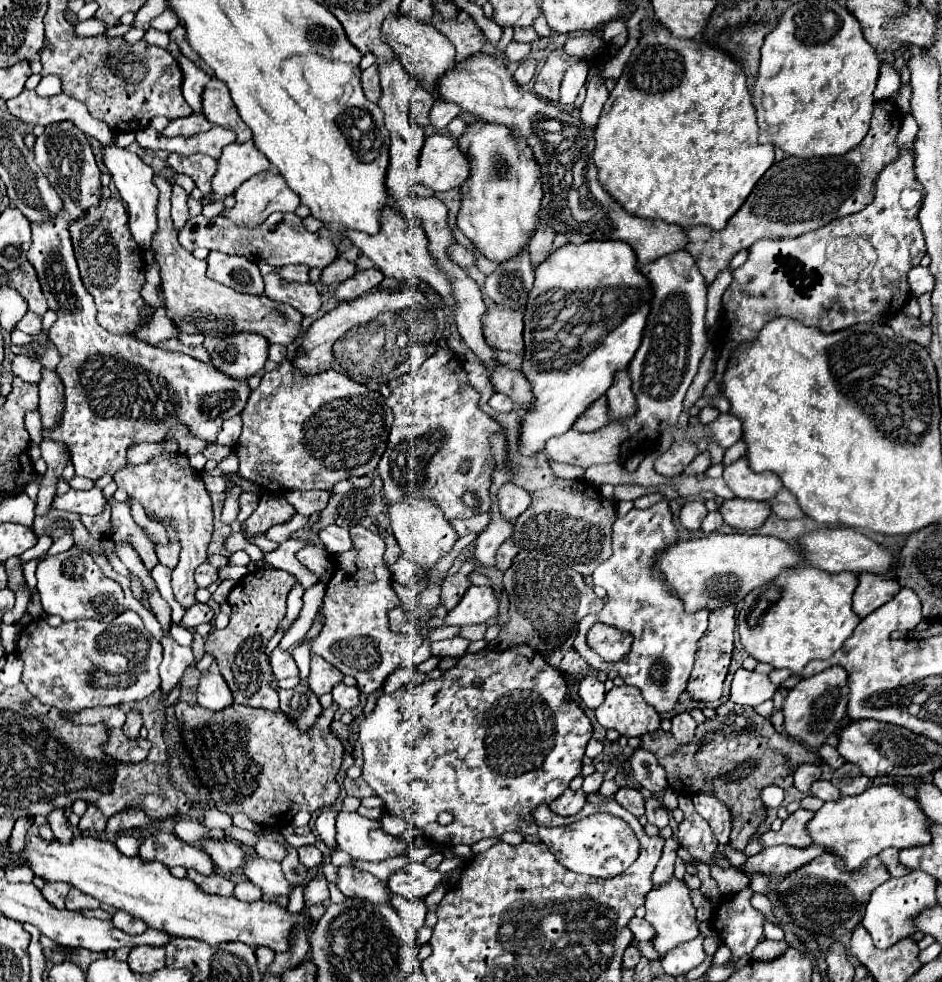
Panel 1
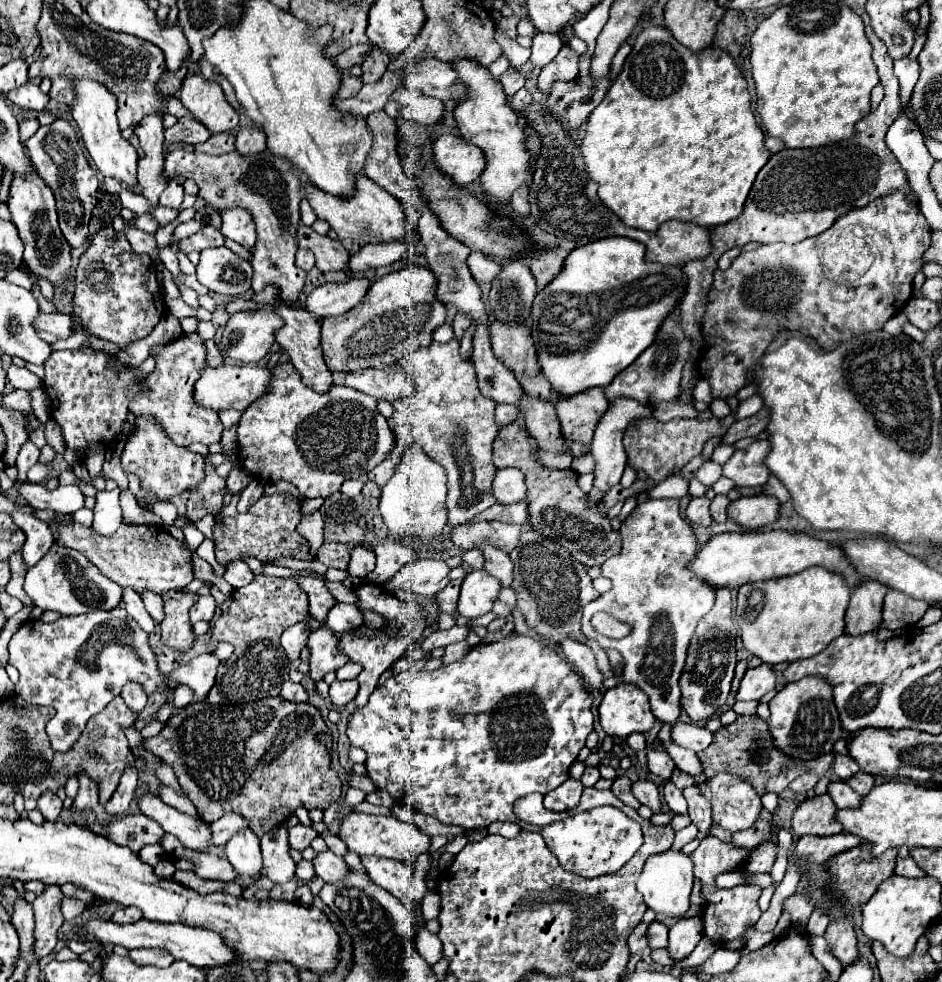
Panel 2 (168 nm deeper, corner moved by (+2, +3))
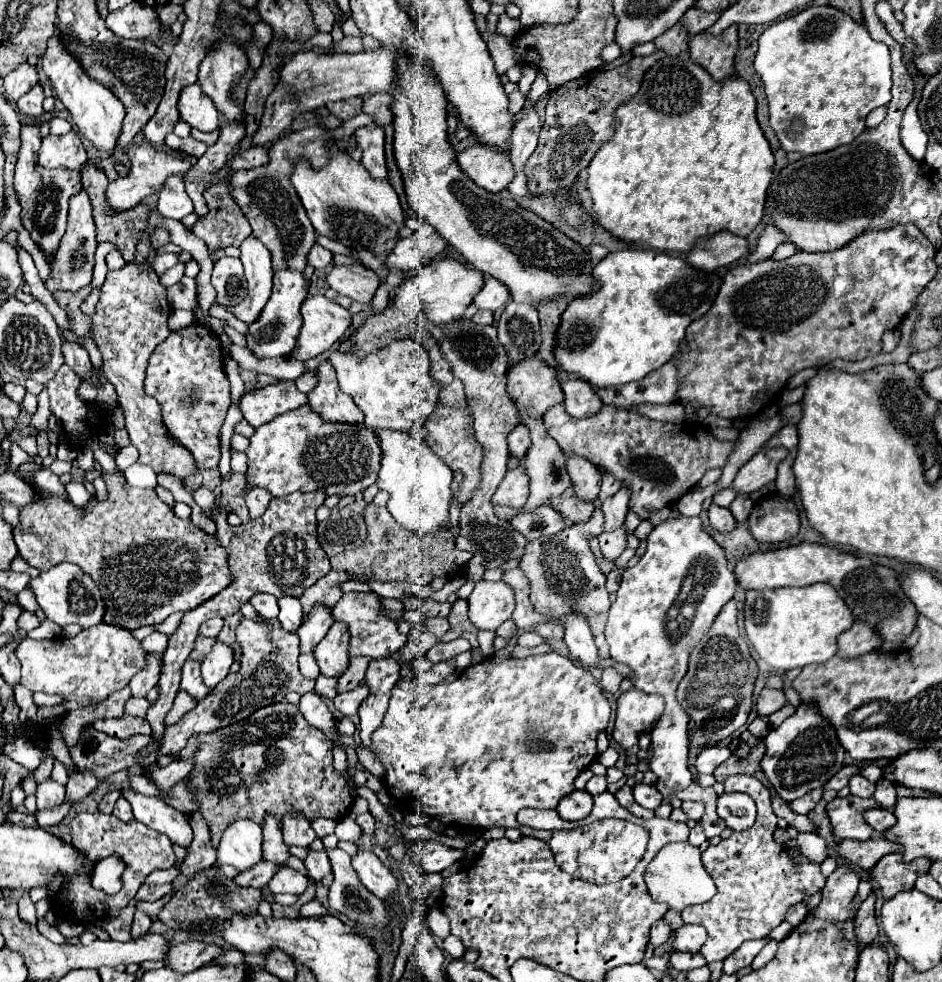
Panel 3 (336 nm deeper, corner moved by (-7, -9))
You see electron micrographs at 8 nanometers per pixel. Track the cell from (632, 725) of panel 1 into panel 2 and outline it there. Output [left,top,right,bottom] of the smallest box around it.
[598,682,656,738]

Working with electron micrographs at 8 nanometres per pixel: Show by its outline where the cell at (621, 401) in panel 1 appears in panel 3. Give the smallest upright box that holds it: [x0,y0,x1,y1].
[601,488,631,530]

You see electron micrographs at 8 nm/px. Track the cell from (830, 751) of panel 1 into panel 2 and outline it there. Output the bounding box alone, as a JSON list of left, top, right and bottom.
[832,754,860,780]

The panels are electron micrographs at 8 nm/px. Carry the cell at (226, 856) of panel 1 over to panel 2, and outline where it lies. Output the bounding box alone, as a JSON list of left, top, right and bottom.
[138,794,210,850]

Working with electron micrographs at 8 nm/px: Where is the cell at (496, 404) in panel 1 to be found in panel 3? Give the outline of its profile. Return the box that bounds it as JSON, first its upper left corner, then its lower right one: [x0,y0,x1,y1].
[507,424,529,458]

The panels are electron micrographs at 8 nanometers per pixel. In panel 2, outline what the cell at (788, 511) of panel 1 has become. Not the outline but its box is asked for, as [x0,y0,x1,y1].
[762,474,790,502]

